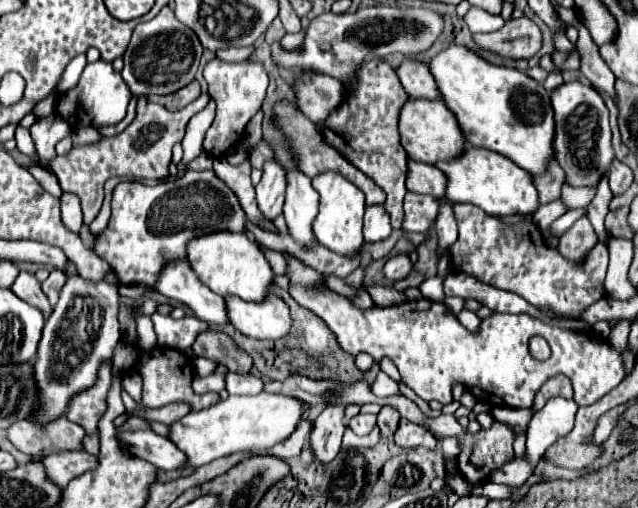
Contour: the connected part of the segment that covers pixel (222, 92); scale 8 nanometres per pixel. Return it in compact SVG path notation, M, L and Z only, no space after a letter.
M217 58L205 66L203 76L209 86L209 96L217 104L217 116L205 134L203 150L213 158L221 158L227 156L227 152L243 140L247 122L261 110L261 104L265 100L265 90L269 86L269 78L261 62L255 60L223 62Z

